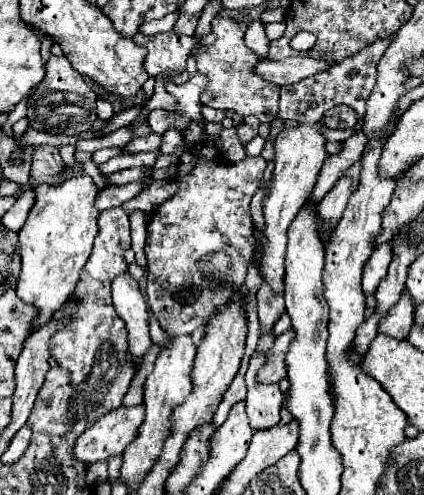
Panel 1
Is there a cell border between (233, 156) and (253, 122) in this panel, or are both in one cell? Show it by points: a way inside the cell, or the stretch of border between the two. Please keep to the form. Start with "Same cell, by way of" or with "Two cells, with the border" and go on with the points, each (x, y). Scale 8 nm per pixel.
Two cells, with the border (234, 126), (235, 129), (237, 129), (237, 137), (239, 137), (239, 141), (241, 141), (241, 143), (245, 146)

